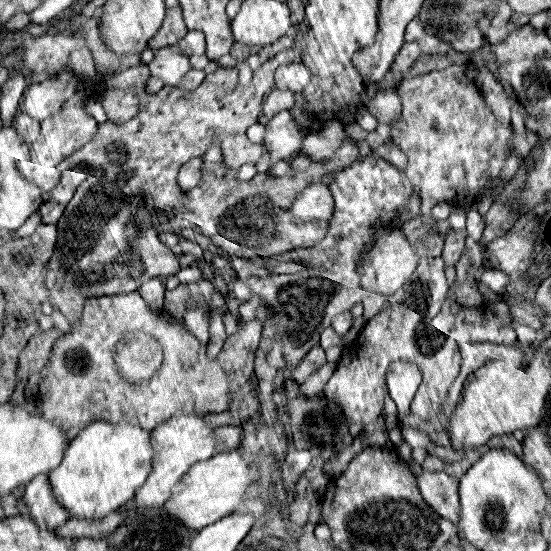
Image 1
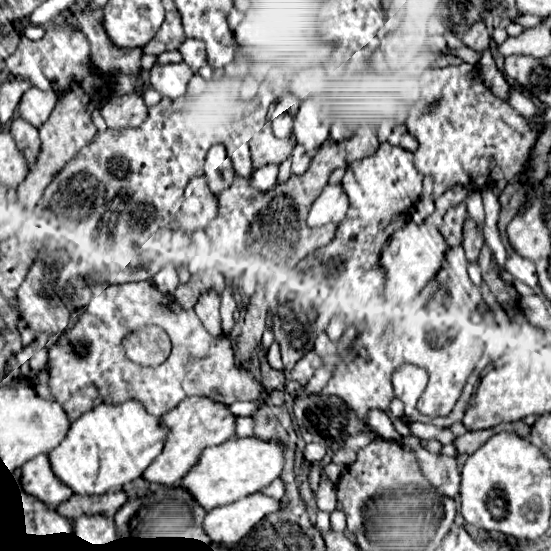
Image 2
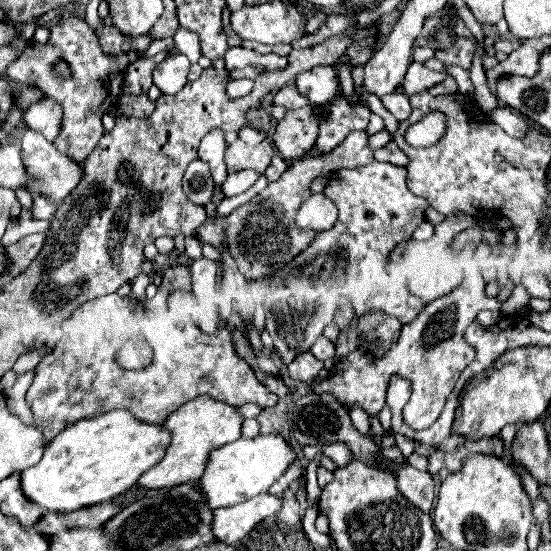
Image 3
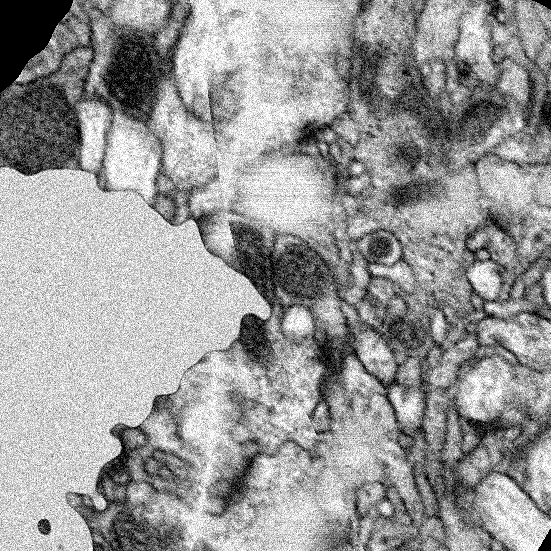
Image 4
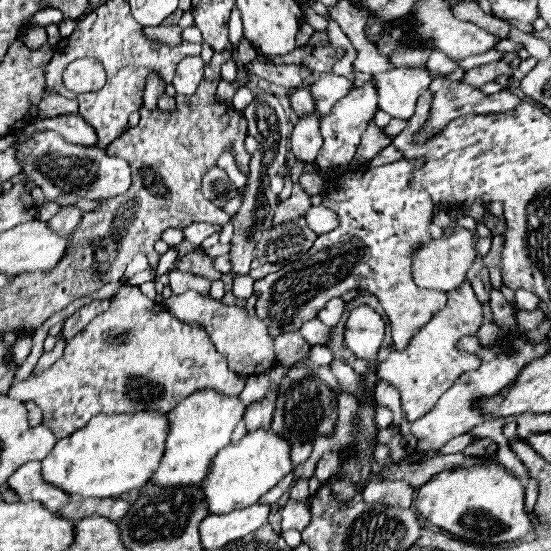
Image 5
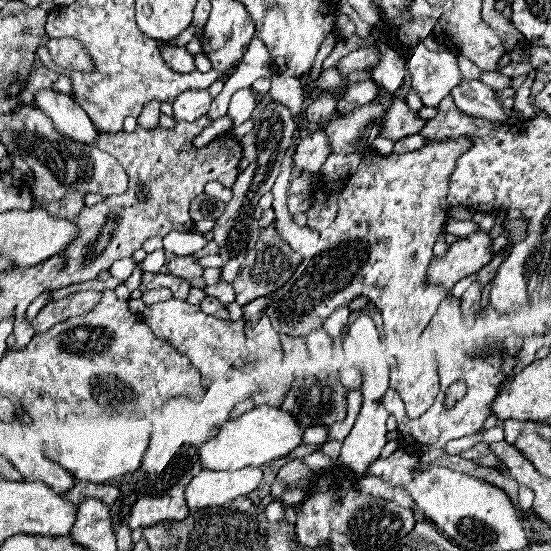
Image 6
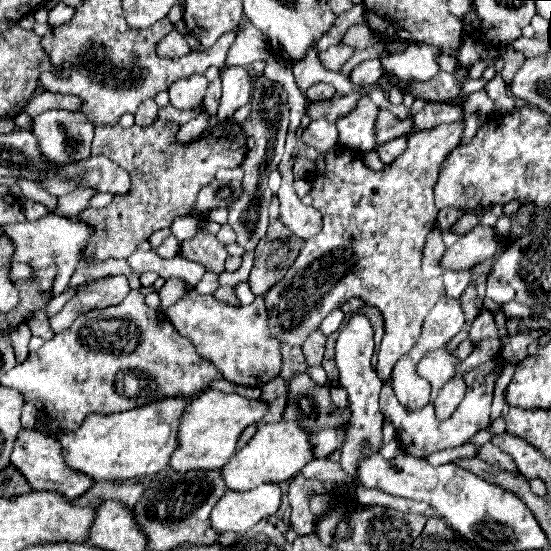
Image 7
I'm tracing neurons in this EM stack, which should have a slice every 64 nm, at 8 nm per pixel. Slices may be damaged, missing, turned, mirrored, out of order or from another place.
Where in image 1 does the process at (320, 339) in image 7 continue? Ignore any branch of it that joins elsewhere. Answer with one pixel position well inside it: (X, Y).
(328, 336)

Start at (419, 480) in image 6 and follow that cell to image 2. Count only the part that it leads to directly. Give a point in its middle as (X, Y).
(508, 487)

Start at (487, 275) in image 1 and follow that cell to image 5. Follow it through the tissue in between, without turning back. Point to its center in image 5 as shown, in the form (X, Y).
(524, 300)

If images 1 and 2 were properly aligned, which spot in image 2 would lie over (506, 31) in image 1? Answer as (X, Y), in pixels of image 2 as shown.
(513, 33)

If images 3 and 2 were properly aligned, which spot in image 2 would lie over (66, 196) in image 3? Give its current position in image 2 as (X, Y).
(51, 187)

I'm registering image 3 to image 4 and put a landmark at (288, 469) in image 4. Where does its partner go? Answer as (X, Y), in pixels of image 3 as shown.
(433, 179)

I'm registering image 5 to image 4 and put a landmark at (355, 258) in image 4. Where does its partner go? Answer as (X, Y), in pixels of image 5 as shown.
(240, 203)

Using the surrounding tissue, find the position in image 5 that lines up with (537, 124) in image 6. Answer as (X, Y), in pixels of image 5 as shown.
(521, 110)

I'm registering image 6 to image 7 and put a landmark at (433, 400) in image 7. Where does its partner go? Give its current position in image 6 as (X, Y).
(436, 401)

